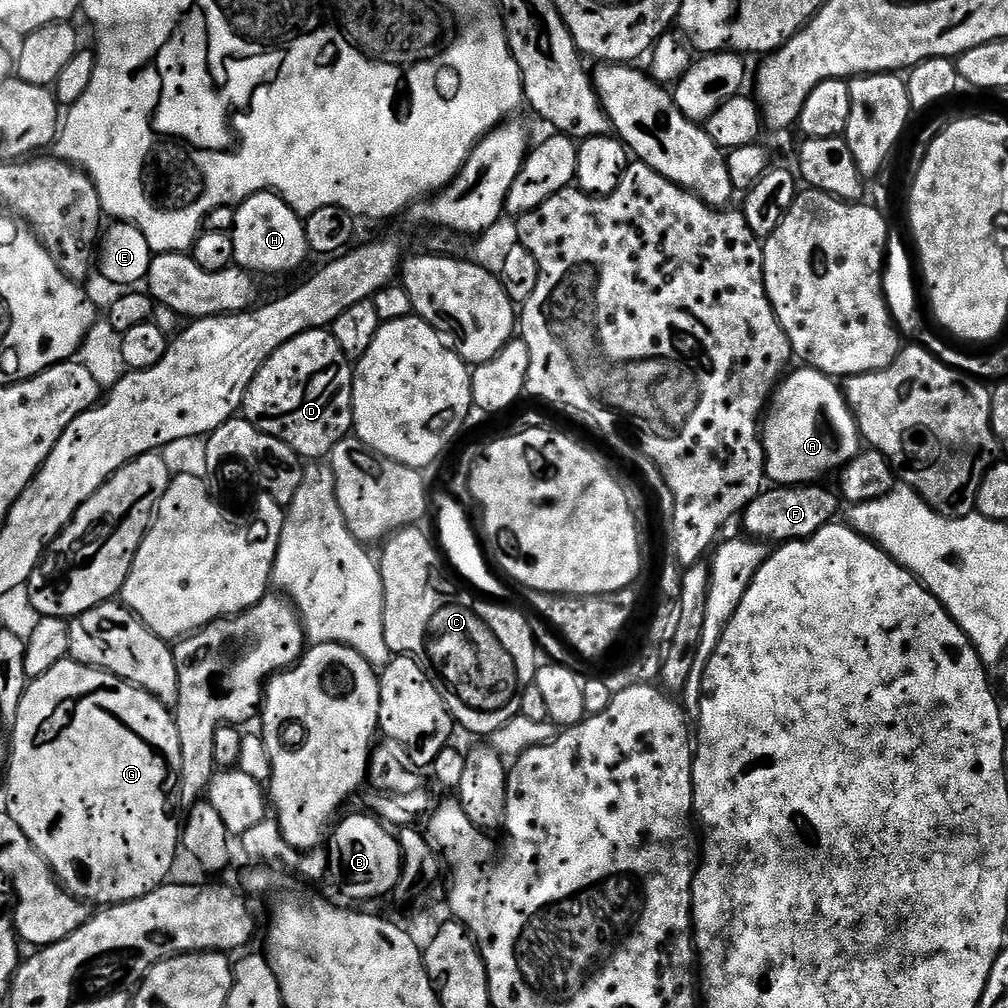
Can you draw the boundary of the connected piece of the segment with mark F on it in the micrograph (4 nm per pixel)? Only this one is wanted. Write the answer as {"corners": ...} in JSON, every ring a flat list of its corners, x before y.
{"corners":[[805,485,805,486,772,486,767,490,761,491,759,496,754,498,754,502,750,502,742,513,742,521,744,520,744,528,749,537,757,542,767,542,772,546,787,544,793,540,808,540,818,530,822,530,822,526,833,523,837,519,836,511,839,510,842,500,835,491,830,492,824,486]]}

